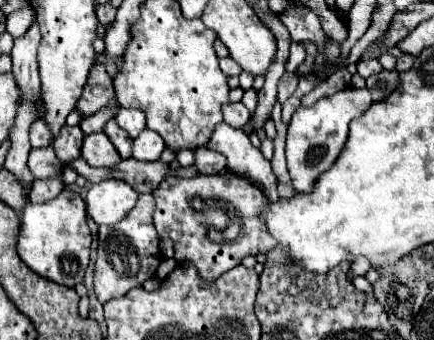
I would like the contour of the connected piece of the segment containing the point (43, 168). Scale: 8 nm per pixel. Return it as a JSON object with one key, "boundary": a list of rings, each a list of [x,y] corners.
{"boundary":[[[43,147],[43,149],[33,149],[29,153],[29,169],[37,179],[59,179],[61,181],[61,171],[63,165],[59,163],[53,147]]]}

